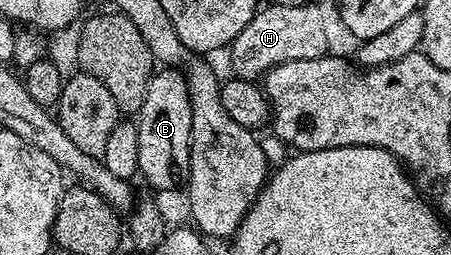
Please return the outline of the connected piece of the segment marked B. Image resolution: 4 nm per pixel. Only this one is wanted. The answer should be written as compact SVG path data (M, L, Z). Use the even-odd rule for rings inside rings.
M164 66L153 75L138 113L139 175L162 191L187 185L192 149L192 106L188 78L179 68Z

